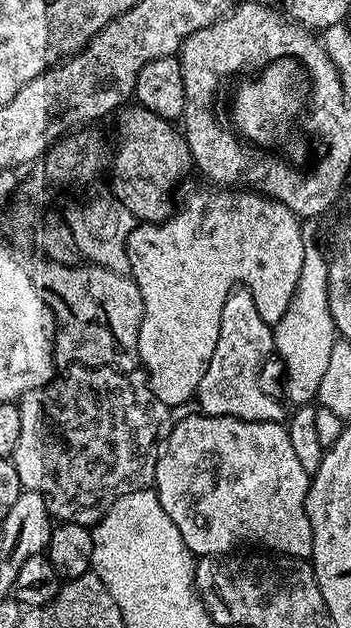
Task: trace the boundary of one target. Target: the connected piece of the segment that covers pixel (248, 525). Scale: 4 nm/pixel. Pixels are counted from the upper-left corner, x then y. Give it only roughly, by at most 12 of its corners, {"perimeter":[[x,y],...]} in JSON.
{"perimeter":[[173,422],[153,492],[195,558],[309,559],[286,425]]}

